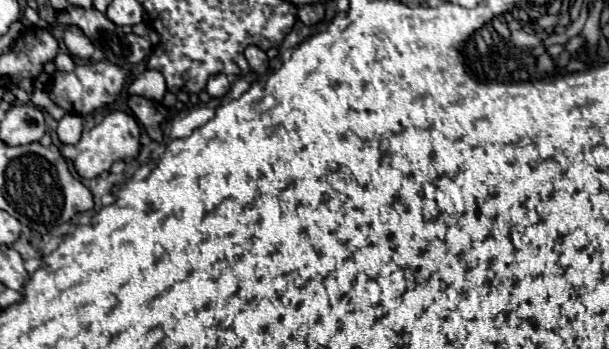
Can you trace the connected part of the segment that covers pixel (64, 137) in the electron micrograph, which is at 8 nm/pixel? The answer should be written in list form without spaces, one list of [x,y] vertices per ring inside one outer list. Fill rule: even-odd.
[[[64,115],[60,121],[58,121],[58,139],[62,143],[68,143],[68,145],[76,145],[80,141],[80,133],[82,133],[82,117],[80,115]]]

